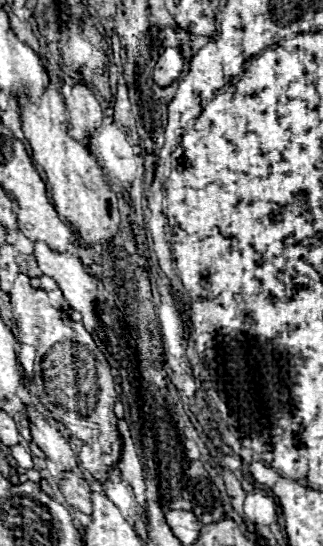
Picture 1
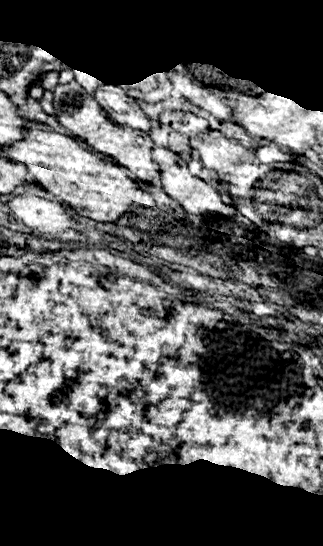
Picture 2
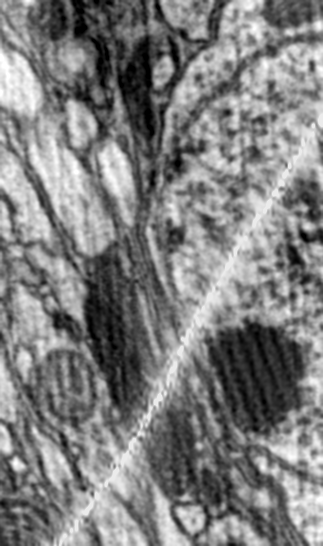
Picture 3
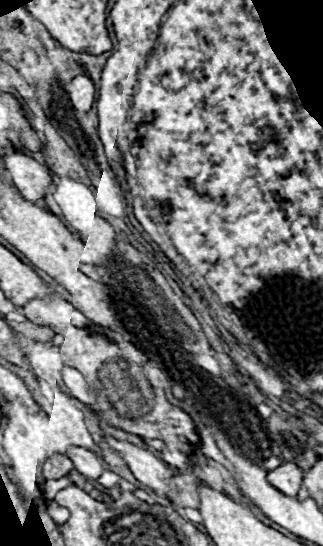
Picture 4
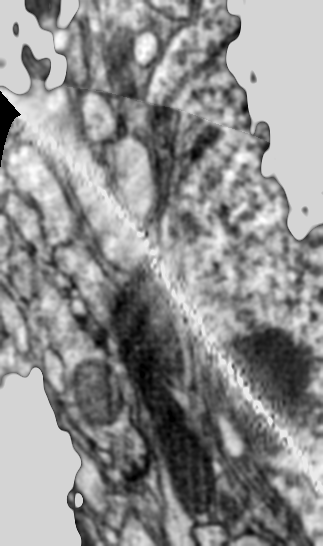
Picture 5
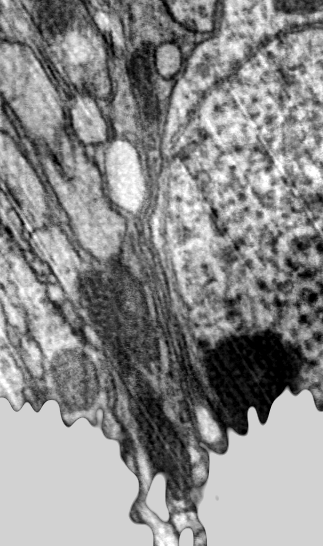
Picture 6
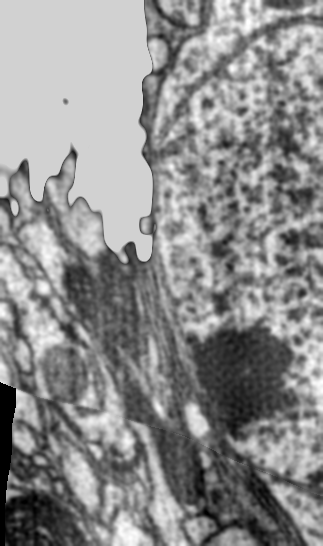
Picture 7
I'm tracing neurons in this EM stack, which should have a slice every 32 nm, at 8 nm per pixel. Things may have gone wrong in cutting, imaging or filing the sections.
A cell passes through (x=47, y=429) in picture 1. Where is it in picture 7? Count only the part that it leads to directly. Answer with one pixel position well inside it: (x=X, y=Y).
(x=81, y=477)

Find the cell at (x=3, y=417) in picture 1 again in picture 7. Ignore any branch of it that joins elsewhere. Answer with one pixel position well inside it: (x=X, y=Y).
(x=23, y=439)

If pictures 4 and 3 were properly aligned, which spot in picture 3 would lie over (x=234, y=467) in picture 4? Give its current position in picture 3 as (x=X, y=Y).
(x=148, y=486)

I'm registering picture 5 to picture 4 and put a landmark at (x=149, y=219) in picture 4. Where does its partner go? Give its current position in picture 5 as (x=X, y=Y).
(x=171, y=231)

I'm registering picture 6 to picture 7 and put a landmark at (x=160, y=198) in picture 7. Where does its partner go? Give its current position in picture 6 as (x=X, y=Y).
(x=172, y=203)

